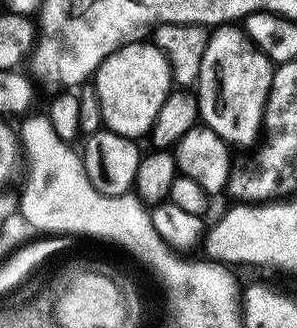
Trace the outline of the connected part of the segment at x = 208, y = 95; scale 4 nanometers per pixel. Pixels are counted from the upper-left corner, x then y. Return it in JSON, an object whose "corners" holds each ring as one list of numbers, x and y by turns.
{"corners":[[221,25,208,36,202,69,194,84,200,119,229,145,255,144,264,124,264,106,272,88,274,64,252,44,247,33,236,25]]}

